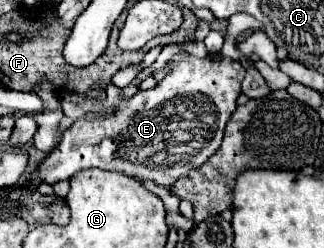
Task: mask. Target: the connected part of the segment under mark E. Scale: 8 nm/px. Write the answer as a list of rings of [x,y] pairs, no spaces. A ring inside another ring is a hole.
[[[175,54],[167,62],[167,68],[169,70],[165,78],[159,80],[155,88],[137,90],[131,98],[121,98],[121,104],[115,108],[115,112],[97,118],[75,120],[73,126],[63,132],[59,146],[39,164],[37,172],[29,176],[27,184],[31,190],[35,190],[39,182],[55,184],[59,180],[69,180],[77,172],[89,168],[121,172],[143,182],[155,182],[157,186],[171,186],[177,178],[189,174],[195,168],[201,168],[221,146],[225,124],[237,108],[237,96],[241,94],[245,68],[241,62],[225,56],[197,58],[191,54]]]

